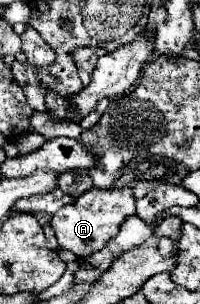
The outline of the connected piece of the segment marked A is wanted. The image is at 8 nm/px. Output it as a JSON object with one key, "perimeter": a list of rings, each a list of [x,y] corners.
{"perimeter":[[[89,189],[81,197],[77,197],[75,203],[59,209],[53,215],[51,225],[55,229],[59,249],[67,249],[81,259],[95,253],[111,237],[115,237],[121,221],[127,215],[135,215],[135,197],[131,189]]]}

